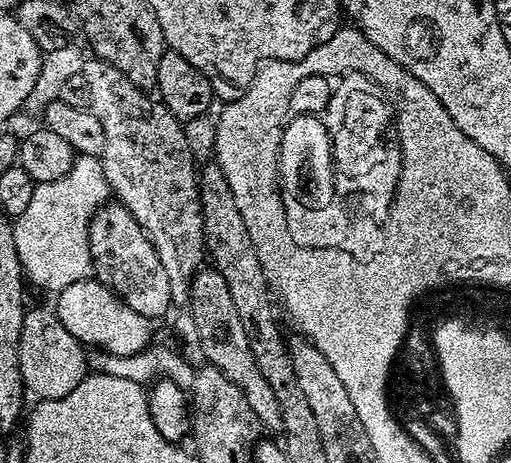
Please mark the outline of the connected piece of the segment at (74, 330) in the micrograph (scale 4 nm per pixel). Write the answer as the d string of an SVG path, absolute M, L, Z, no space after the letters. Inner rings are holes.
M89 279L70 283L55 294L54 301L54 312L62 327L66 327L66 331L70 331L70 335L85 347L93 345L93 350L115 357L133 357L135 353L143 353L153 340L150 318L134 311L134 307L126 307L126 303L101 281Z

